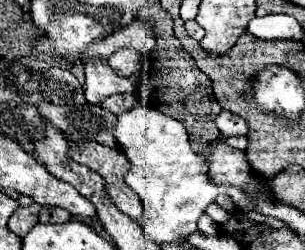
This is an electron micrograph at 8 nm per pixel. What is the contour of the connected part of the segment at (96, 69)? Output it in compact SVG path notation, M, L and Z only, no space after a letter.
M96 61L84 65L86 103L100 103L106 97L114 94L133 93L136 90L139 78L137 76L121 77L112 71L108 63Z

